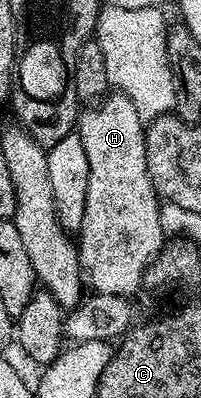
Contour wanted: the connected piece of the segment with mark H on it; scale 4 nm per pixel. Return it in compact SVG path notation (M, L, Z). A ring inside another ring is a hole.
M114 90L105 98L97 101L93 106L87 107L85 111L79 115L76 125L76 131L80 142L84 142L84 154L88 154L88 202L84 204L84 222L80 229L80 237L77 241L78 260L82 263L84 280L87 285L90 284L95 293L103 292L104 294L116 294L117 296L135 295L134 291L138 287L143 287L146 279L146 268L151 262L158 257L158 251L161 250L164 243L164 231L159 216L160 197L158 191L154 188L152 178L148 174L148 162L146 161L146 128L144 122L140 118L140 114L136 114L136 106L132 106L132 102L120 91Z

